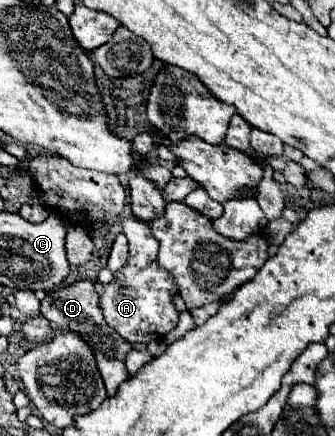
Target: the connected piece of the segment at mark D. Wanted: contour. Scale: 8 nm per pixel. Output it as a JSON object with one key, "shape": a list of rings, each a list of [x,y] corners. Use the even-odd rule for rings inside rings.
{"shape":[[[83,278],[83,280],[77,280],[69,286],[63,286],[63,288],[57,288],[53,292],[47,292],[47,296],[41,300],[41,314],[57,324],[61,330],[71,330],[75,334],[79,334],[87,344],[89,348],[93,350],[93,356],[97,360],[97,366],[99,366],[99,372],[103,376],[103,382],[105,382],[105,388],[107,388],[107,394],[113,396],[119,388],[121,382],[125,382],[129,378],[127,370],[125,370],[125,356],[127,352],[131,350],[131,344],[121,338],[107,322],[105,322],[105,316],[101,314],[101,306],[97,302],[97,290],[95,290],[95,280],[91,278]]]}

